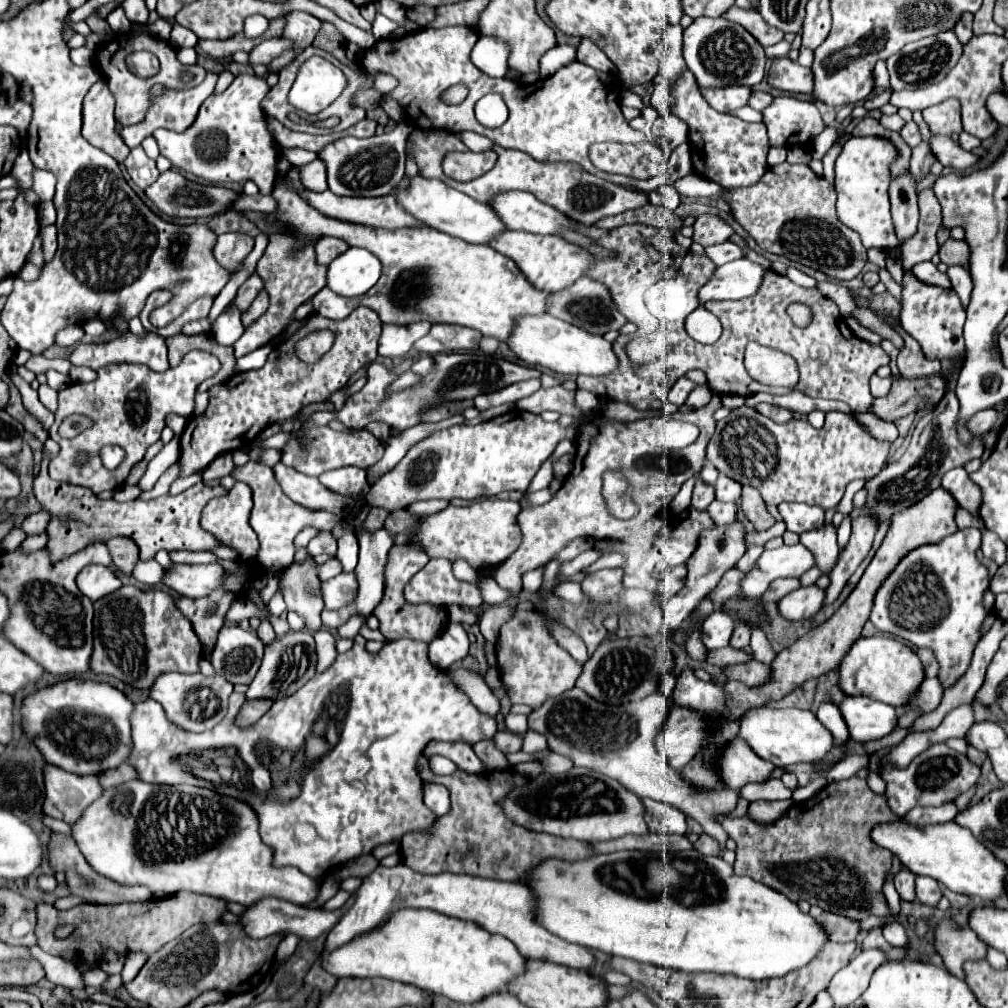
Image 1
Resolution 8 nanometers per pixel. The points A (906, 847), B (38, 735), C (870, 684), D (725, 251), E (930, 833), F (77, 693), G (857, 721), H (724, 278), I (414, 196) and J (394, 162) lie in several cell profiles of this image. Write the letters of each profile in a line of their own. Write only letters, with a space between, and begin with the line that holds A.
A E
B F
C
D
G
H
I
J

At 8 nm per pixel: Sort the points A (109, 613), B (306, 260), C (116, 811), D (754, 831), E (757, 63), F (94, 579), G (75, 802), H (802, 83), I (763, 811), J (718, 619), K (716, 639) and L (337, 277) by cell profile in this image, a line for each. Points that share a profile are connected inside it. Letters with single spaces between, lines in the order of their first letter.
A
B
C
D
E
F
G
H
I
J K
L

